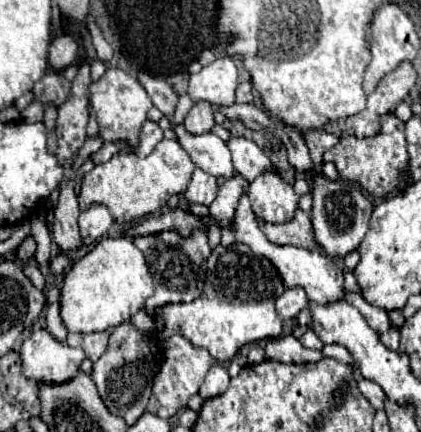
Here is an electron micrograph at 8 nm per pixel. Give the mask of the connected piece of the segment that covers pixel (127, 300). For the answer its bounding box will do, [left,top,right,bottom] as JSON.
[61,237,155,333]

